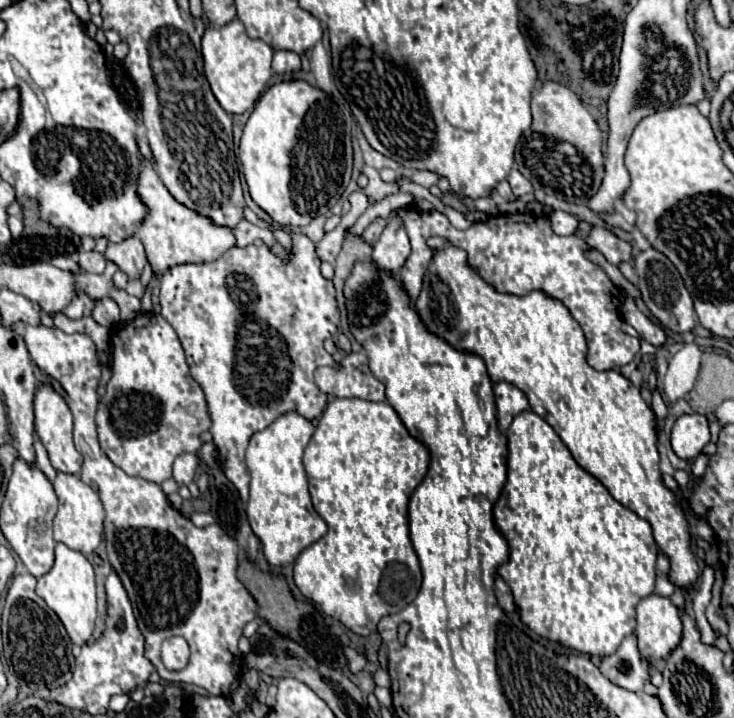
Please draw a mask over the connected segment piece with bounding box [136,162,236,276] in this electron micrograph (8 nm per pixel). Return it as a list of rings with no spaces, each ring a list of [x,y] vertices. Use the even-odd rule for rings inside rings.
[[[146,162],[142,168],[142,174],[138,180],[138,194],[144,200],[144,204],[148,206],[150,214],[138,226],[136,236],[142,240],[142,244],[146,248],[146,258],[156,276],[160,276],[160,274],[164,274],[164,270],[168,270],[172,266],[180,266],[184,262],[214,262],[216,258],[220,258],[220,254],[224,254],[228,248],[234,246],[236,238],[234,238],[232,230],[220,228],[220,226],[212,224],[208,218],[198,216],[194,210],[176,202],[170,196],[170,192],[166,190],[166,186],[162,184],[162,180],[158,178],[158,174],[154,172],[150,162]]]

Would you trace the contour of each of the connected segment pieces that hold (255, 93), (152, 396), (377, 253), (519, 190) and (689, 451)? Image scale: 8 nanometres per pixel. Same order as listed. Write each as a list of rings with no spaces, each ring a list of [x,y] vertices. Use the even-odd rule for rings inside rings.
[[[236,18],[226,26],[208,28],[202,38],[202,56],[204,56],[204,74],[208,84],[228,114],[244,114],[252,110],[260,94],[266,90],[268,80],[272,78],[272,48],[262,40],[252,40],[244,24]]]
[[[138,314],[136,320],[122,324],[122,328],[112,334],[110,344],[112,378],[106,384],[106,394],[100,398],[96,414],[100,446],[108,454],[108,458],[128,476],[162,484],[172,476],[174,458],[182,452],[196,452],[202,444],[200,434],[210,428],[204,392],[198,382],[188,376],[188,364],[178,334],[162,316],[156,318],[150,314]]]
[[[394,218],[382,232],[380,240],[374,246],[372,262],[378,270],[396,276],[400,268],[404,266],[408,254],[411,252],[411,245],[402,224],[398,218]]]
[[[514,168],[510,174],[508,174],[508,182],[510,182],[510,186],[512,186],[512,192],[514,192],[514,196],[516,198],[520,198],[520,196],[524,196],[524,194],[530,194],[532,192],[532,184]]]
[[[702,414],[680,416],[672,428],[672,448],[678,458],[694,460],[710,442],[708,420]]]

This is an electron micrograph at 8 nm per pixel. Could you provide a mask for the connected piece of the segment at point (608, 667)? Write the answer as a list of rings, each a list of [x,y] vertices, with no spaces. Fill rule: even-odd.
[[[636,636],[624,638],[620,648],[600,662],[600,672],[616,686],[632,692],[640,692],[648,680],[648,664],[640,658],[636,648]]]

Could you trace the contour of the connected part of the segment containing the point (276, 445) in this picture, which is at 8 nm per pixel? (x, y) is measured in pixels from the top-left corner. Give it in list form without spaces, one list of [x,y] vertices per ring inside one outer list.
[[[296,412],[276,418],[266,430],[250,438],[246,464],[250,472],[250,500],[246,506],[252,532],[260,538],[270,566],[294,564],[298,554],[326,534],[326,522],[316,514],[308,494],[302,452],[314,434],[312,422]]]

